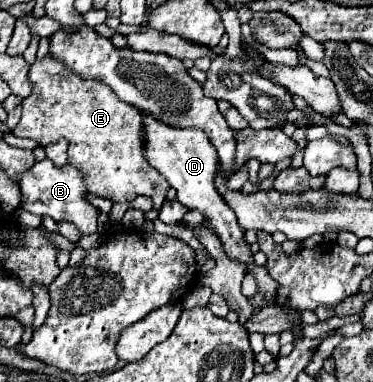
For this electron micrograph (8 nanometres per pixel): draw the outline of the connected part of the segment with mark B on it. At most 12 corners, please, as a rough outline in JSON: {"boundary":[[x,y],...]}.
{"boundary":[[37,161],[19,175],[23,209],[97,231],[75,167]]}

